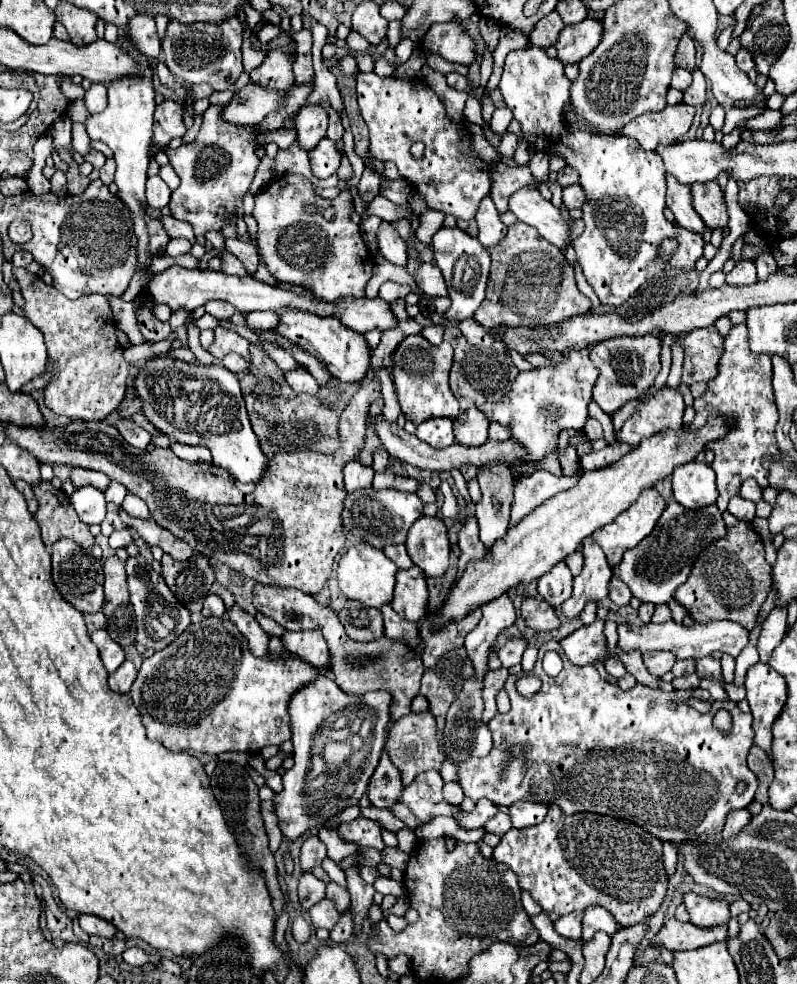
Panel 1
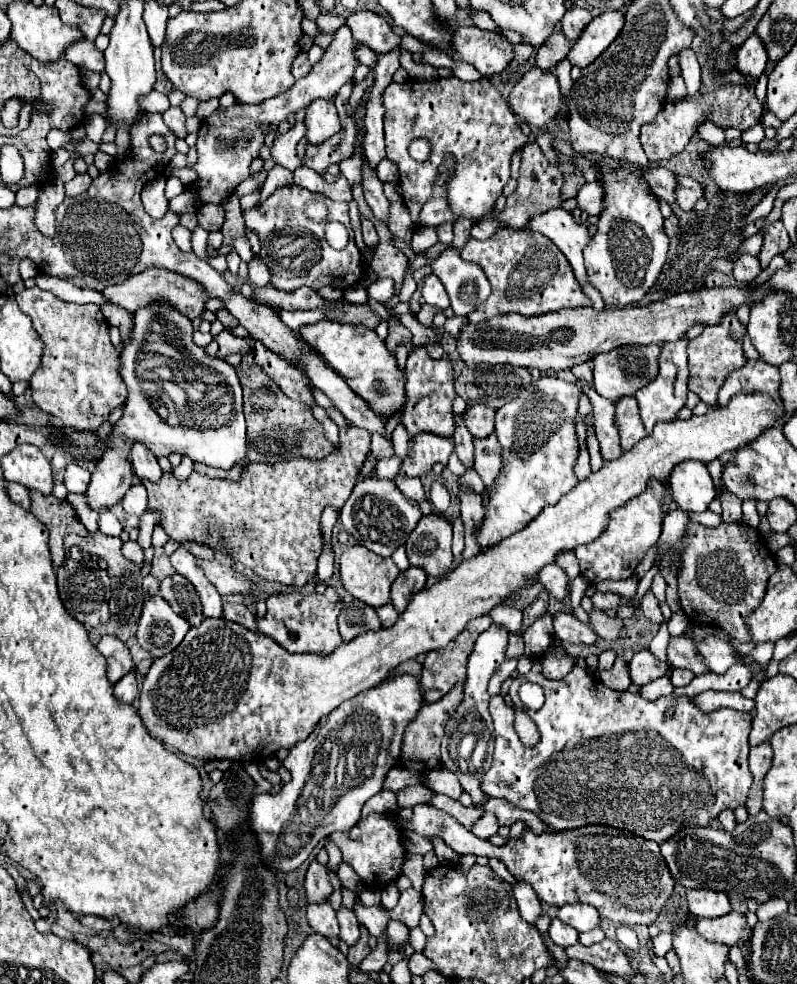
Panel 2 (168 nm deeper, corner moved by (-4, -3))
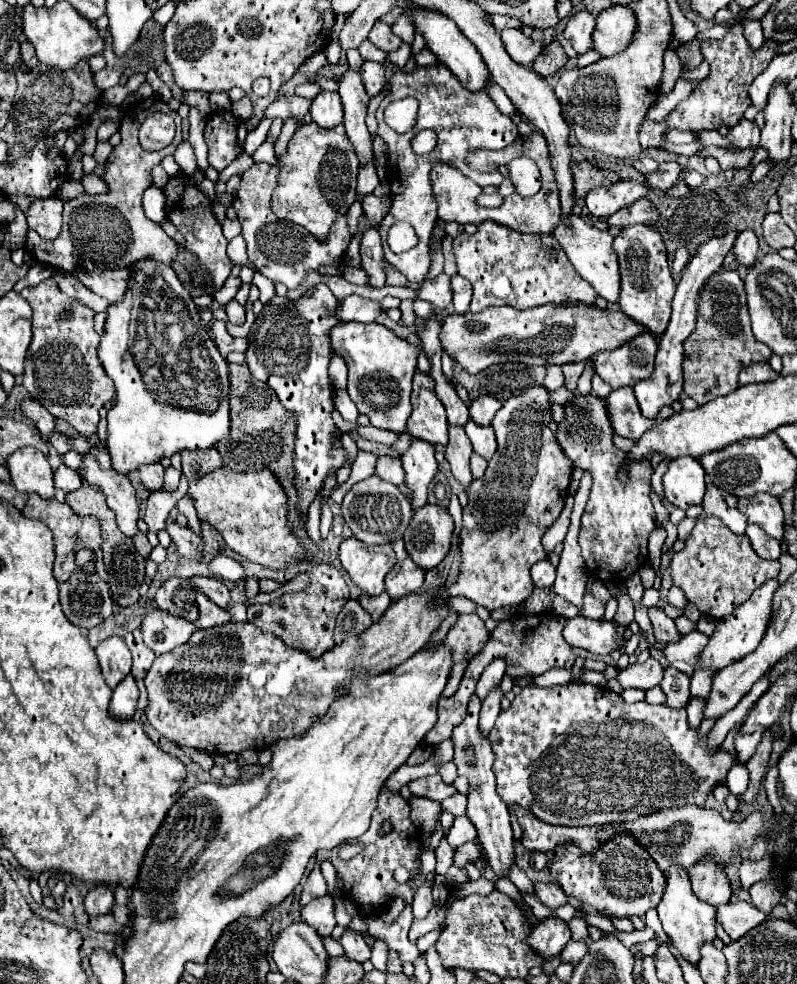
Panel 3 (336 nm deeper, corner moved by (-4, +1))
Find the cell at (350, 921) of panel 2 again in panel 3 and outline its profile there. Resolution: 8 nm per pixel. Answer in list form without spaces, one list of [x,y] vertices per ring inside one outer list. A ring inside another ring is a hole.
[[[345,930],[341,936],[341,944],[345,948],[345,956],[349,956],[355,962],[365,962],[371,956],[371,948],[365,944],[363,936],[355,930]]]

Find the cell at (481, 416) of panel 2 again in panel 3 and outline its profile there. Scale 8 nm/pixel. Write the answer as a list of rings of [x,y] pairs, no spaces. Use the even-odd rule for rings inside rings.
[[[479,396],[477,400],[473,400],[473,404],[469,408],[469,414],[471,414],[471,420],[475,424],[491,426],[491,420],[497,414],[499,408],[501,408],[501,404],[493,396]]]

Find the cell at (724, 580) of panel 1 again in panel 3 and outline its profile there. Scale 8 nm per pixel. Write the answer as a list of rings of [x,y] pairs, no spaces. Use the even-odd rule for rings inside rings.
[[[705,516],[705,518],[697,520],[693,532],[685,540],[685,548],[673,554],[669,570],[671,570],[673,584],[677,584],[685,592],[687,600],[691,604],[695,604],[703,616],[723,620],[723,618],[731,616],[739,604],[747,602],[751,598],[753,590],[757,590],[765,580],[775,578],[779,574],[779,562],[777,560],[761,560],[757,556],[757,552],[753,552],[753,546],[749,542],[747,534],[735,534],[717,516]]]

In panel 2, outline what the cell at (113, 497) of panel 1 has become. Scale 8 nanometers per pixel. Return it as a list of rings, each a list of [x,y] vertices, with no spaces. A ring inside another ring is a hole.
[[[133,484],[123,496],[123,508],[127,514],[141,516],[147,510],[147,490],[143,484]]]

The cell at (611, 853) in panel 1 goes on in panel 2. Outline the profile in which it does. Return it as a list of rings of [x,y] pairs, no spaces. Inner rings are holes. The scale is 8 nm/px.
[[[419,804],[413,808],[413,818],[407,822],[407,830],[427,840],[441,838],[461,856],[495,856],[505,862],[513,876],[521,876],[521,880],[529,882],[543,902],[555,906],[565,902],[583,902],[597,908],[603,918],[615,924],[653,924],[675,886],[665,860],[661,860],[659,846],[619,828],[583,826],[569,832],[551,832],[541,836],[525,832],[523,840],[511,840],[505,846],[493,846],[491,842],[473,836],[449,814],[429,804]]]

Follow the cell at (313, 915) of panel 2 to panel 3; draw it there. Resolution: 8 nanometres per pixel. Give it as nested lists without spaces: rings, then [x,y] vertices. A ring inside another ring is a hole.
[[[321,896],[317,900],[311,900],[303,910],[301,910],[303,922],[307,922],[311,928],[315,928],[323,938],[327,938],[333,928],[337,926],[335,920],[335,906],[331,896]]]

